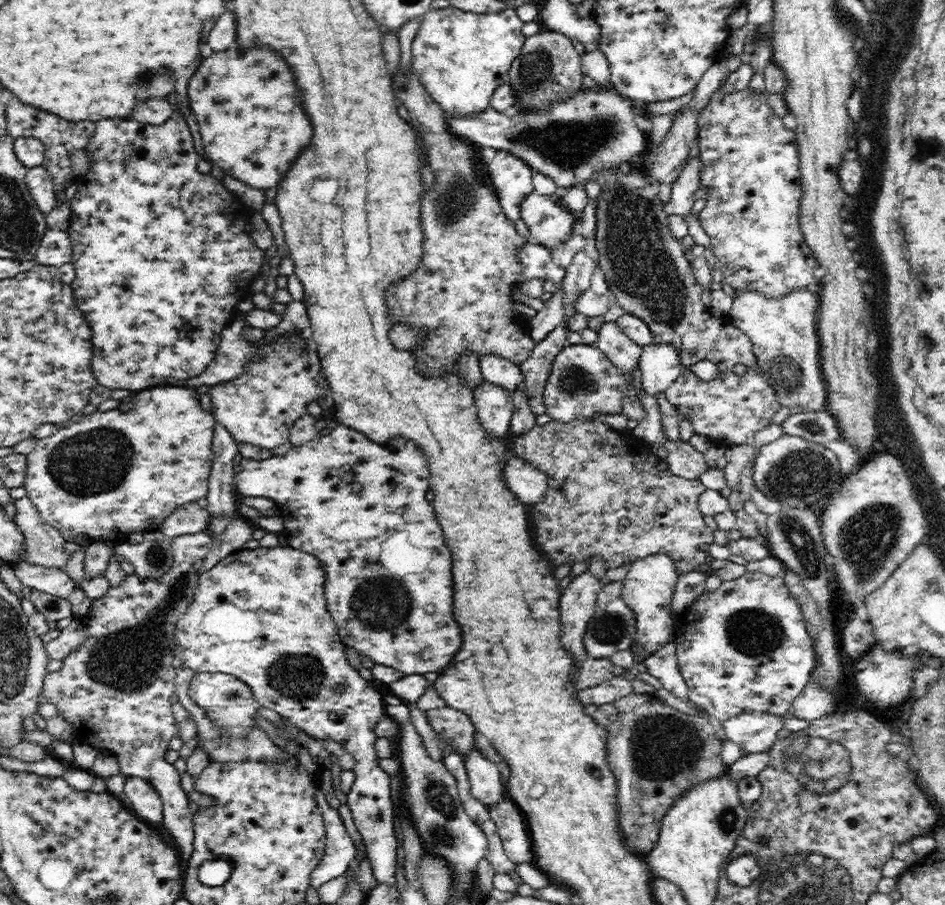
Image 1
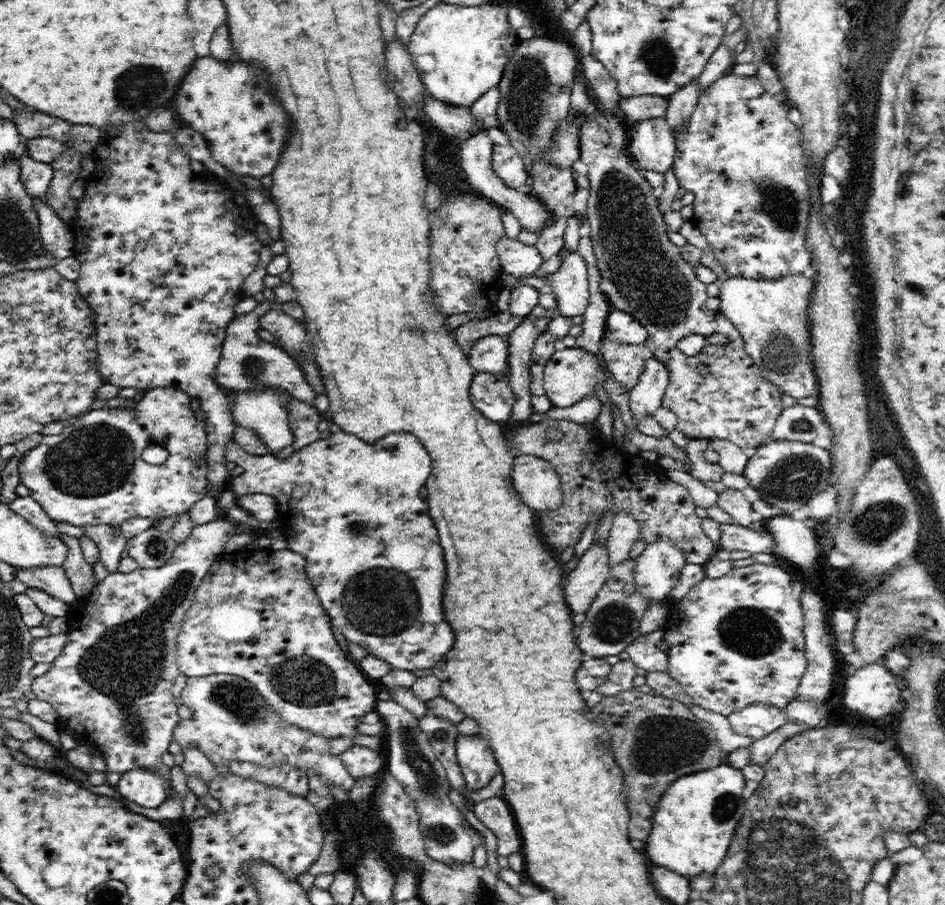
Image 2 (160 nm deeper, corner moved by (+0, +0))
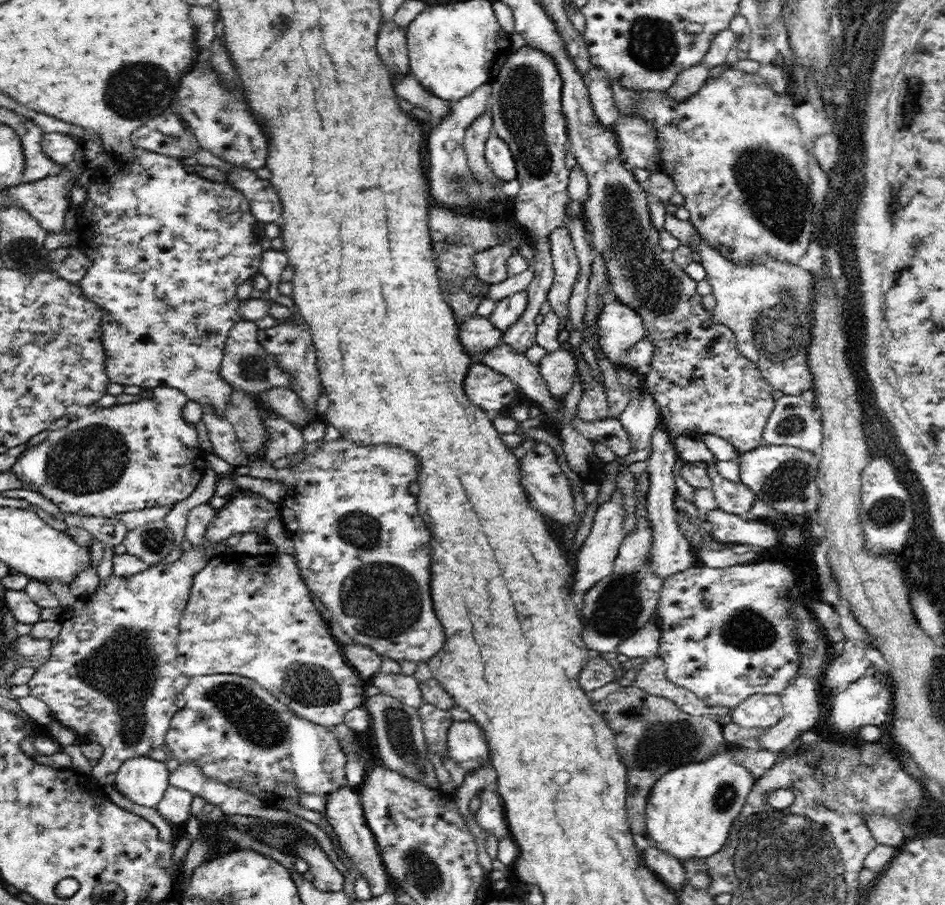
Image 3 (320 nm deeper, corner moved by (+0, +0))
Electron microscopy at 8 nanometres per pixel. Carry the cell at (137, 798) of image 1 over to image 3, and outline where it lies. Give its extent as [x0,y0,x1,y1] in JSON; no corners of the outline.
[114,757,171,810]

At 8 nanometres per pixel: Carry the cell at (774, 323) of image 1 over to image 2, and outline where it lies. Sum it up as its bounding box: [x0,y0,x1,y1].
[719,275,819,399]

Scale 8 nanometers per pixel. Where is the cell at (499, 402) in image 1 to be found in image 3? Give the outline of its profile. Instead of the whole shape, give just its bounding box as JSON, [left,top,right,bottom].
[465,363,516,420]

